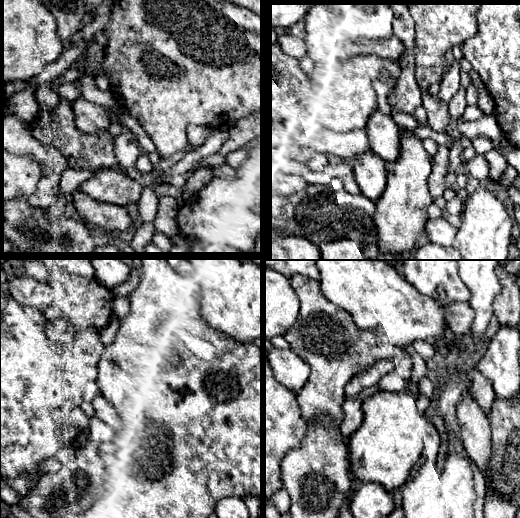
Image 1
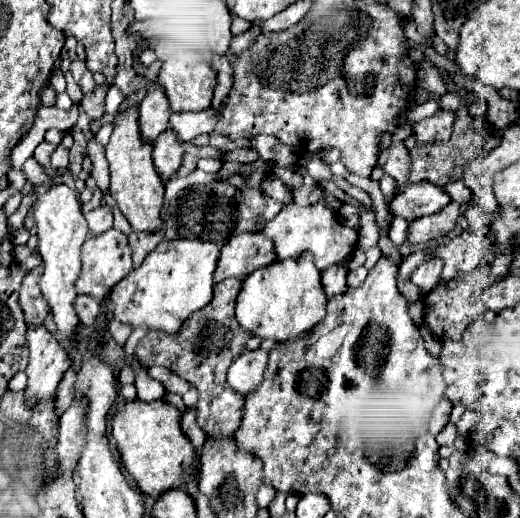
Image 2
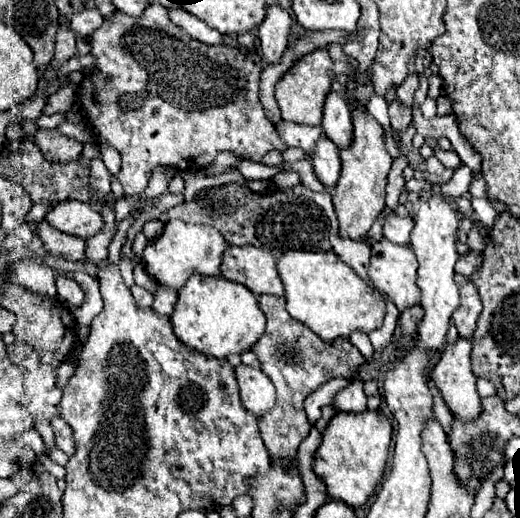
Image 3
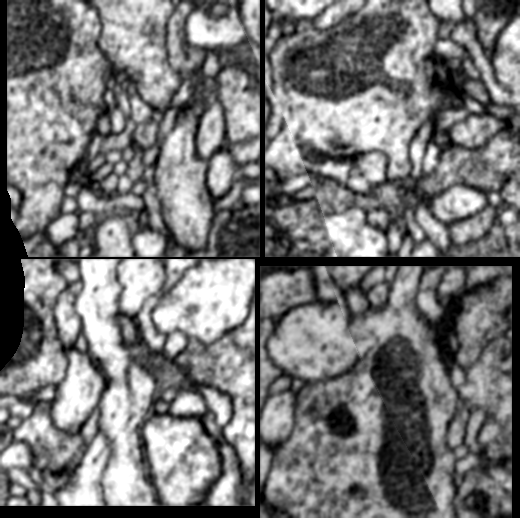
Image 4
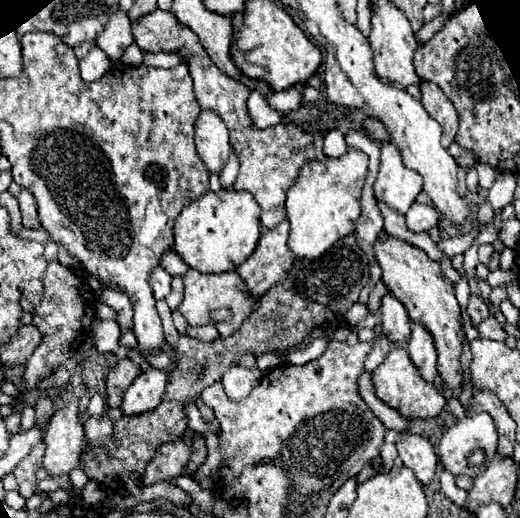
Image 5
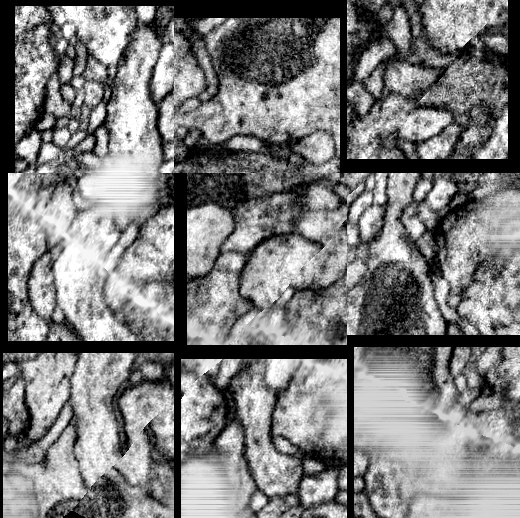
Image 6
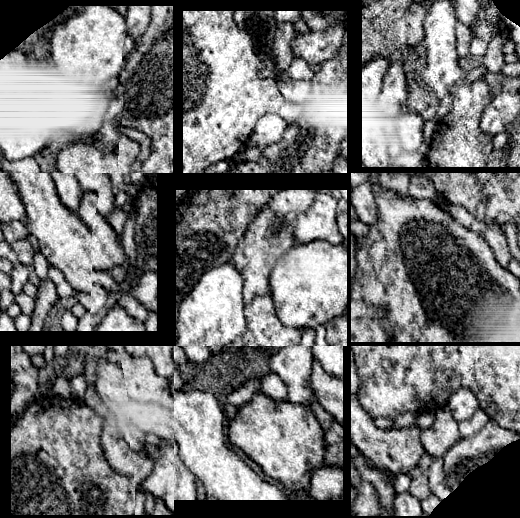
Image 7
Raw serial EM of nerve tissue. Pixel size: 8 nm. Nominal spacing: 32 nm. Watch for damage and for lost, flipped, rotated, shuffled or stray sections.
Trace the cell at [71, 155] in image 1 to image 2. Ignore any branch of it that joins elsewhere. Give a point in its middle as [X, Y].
[440, 164]

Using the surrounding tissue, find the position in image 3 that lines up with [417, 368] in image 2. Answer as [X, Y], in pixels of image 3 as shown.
[84, 388]

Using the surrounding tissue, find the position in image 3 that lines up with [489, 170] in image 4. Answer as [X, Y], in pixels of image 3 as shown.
[42, 184]

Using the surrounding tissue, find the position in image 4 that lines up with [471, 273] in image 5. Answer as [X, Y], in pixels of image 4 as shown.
[131, 172]

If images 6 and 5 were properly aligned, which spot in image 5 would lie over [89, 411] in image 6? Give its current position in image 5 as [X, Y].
[342, 30]

